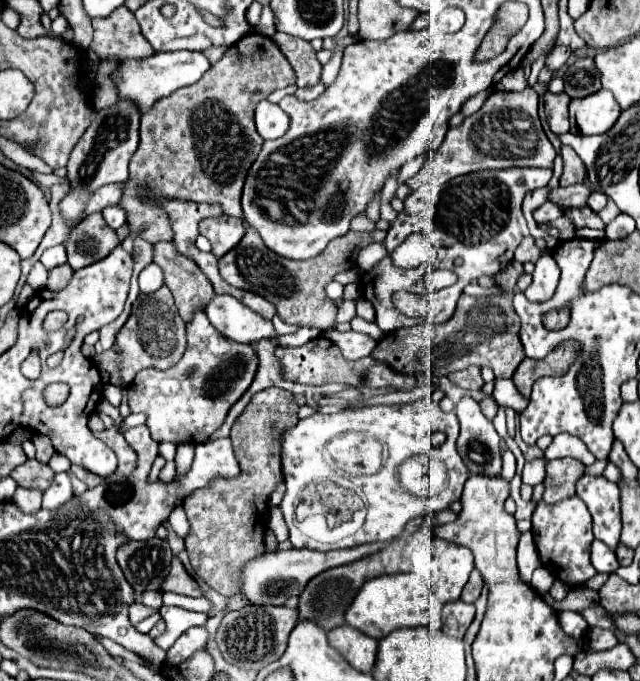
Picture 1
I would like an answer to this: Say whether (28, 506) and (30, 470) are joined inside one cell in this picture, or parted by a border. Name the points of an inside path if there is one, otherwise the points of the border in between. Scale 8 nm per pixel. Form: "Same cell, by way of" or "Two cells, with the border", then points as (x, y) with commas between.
Two cells, with the border (17, 487), (28, 490), (40, 490), (40, 492), (43, 493)

